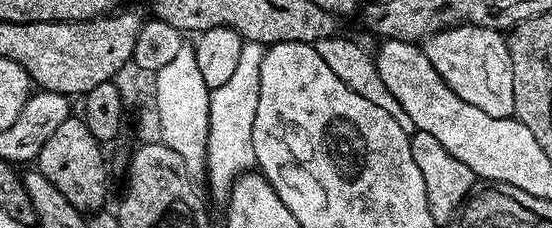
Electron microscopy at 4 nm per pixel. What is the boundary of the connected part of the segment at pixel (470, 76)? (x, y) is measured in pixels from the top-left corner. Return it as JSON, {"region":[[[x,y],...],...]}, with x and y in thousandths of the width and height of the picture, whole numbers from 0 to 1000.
{"region":[[[824,114],[784,154],[770,189],[777,281],[857,474],[871,474],[895,518],[924,518],[933,496],[929,456],[929,298],[918,224],[918,167],[902,132],[862,114]]]}

